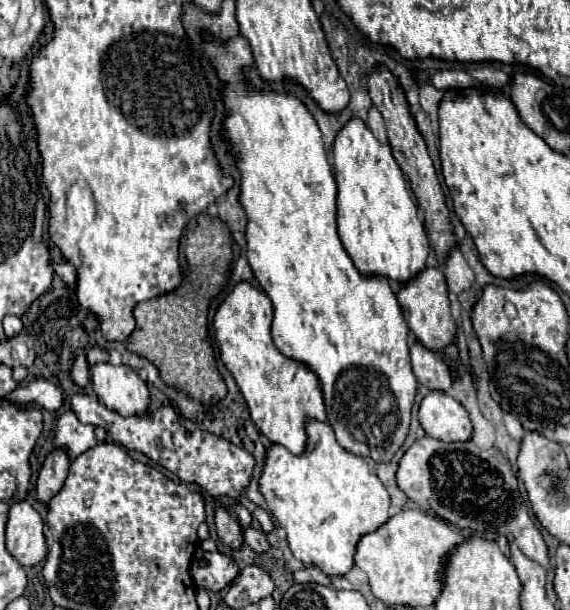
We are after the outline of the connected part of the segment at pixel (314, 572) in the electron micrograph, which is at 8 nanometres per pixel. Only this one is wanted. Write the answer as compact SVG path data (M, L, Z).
M309 566L309 568L303 568L303 570L295 570L293 572L293 578L295 582L315 582L315 584L323 584L323 586L329 586L331 584L331 578L327 578L319 568L315 566Z

